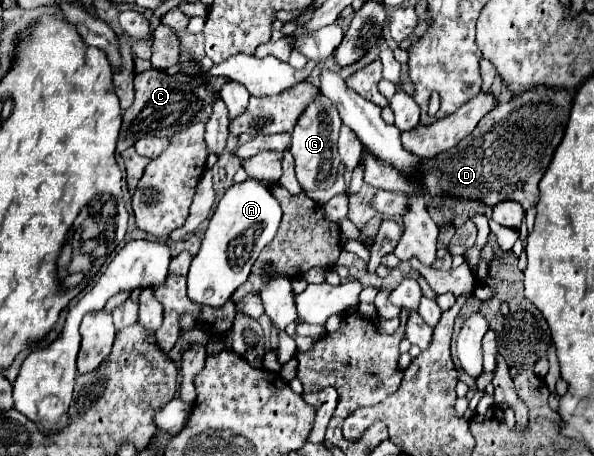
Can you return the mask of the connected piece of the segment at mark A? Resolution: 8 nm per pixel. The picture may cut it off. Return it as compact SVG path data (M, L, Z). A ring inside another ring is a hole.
M250 178L242 184L234 184L218 202L218 208L204 234L200 252L192 260L188 272L188 298L196 304L212 308L224 306L236 288L246 282L250 272L248 268L252 268L260 250L274 238L280 218L280 204L266 186Z

